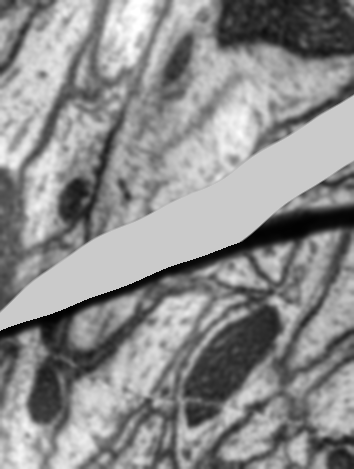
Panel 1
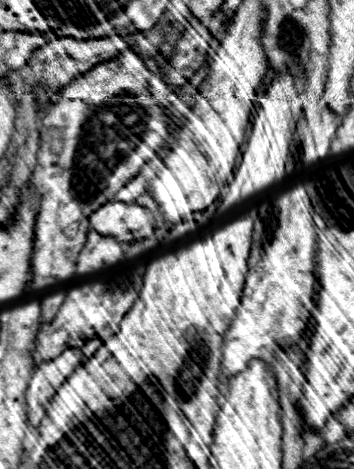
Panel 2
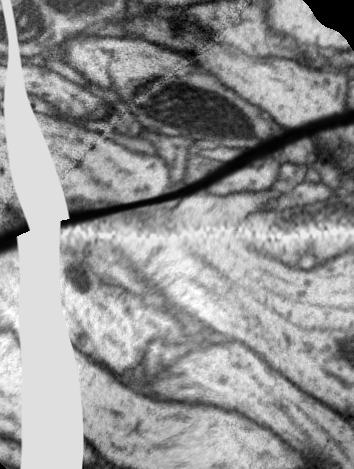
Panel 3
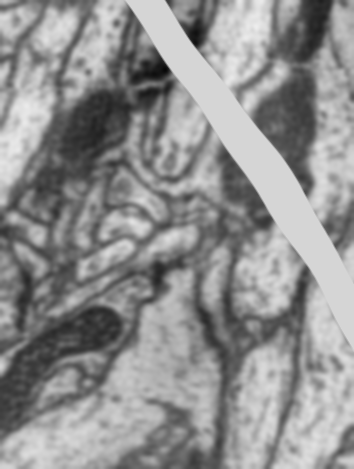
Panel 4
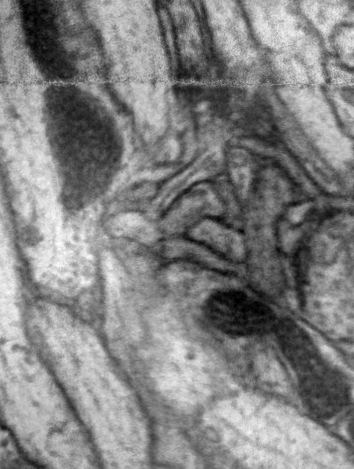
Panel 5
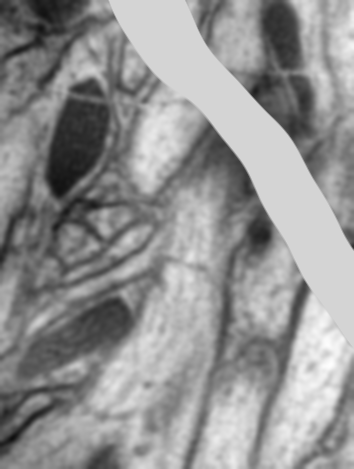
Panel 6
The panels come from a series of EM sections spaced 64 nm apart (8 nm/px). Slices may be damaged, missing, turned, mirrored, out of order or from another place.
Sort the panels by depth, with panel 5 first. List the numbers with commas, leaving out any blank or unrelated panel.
5, 4, 3, 6, 1, 2

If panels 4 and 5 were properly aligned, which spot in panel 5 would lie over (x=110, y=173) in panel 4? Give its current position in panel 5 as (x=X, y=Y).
(x=227, y=151)

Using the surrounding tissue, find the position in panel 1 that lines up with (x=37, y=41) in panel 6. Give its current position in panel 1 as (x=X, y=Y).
(x=243, y=464)

